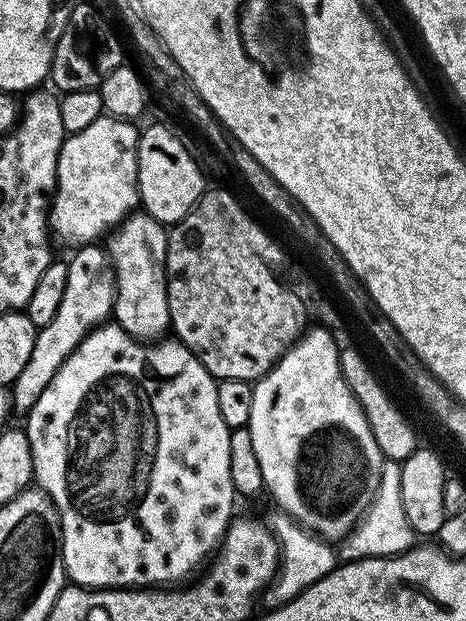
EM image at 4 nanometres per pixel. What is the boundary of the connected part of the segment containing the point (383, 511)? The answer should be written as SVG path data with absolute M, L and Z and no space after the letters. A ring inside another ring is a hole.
M386 460L381 469L379 487L373 502L352 531L339 542L339 557L342 562L362 561L368 557L395 557L414 548L415 534L411 523L407 523L407 515L403 512L403 495L399 495L400 474L401 462Z

